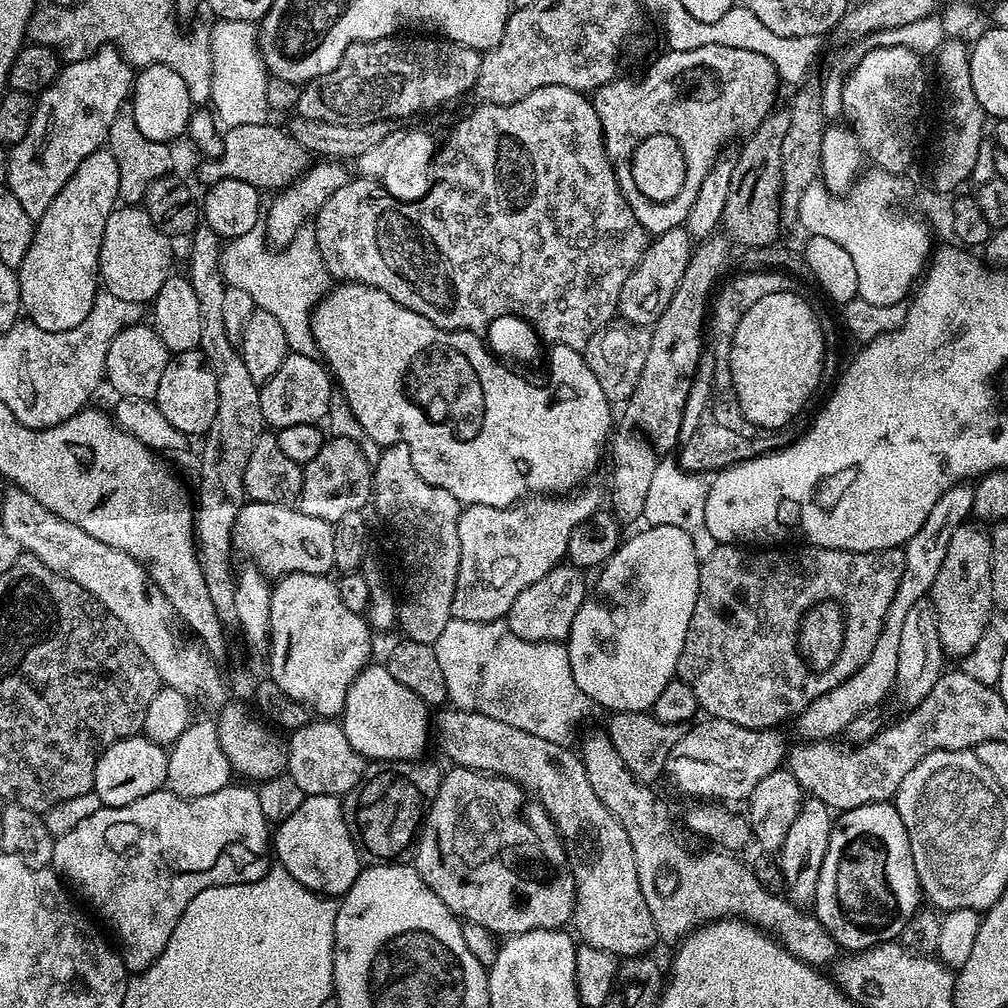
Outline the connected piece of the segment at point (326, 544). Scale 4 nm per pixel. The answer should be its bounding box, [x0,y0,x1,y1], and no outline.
[234,502,336,578]

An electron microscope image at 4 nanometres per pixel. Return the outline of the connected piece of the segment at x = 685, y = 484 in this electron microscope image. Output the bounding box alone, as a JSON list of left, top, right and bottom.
[643,456,718,562]

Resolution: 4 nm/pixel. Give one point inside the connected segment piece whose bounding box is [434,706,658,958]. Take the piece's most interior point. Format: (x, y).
(611, 915)

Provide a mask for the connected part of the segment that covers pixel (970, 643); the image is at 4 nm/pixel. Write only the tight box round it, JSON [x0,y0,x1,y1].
[930,522,993,657]

